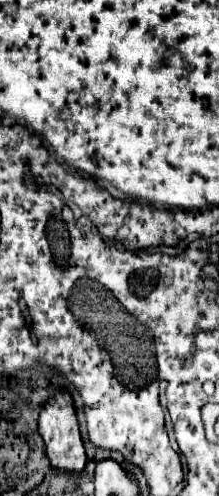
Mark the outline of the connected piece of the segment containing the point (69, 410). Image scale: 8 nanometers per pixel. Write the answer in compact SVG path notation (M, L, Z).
M58 393L54 395L54 399L50 399L40 417L38 417L38 433L44 439L46 445L46 457L48 463L54 471L76 471L82 473L86 467L86 453L84 453L84 445L80 439L80 429L78 429L78 421L76 421L76 411L74 411L74 403L72 397L66 393Z

